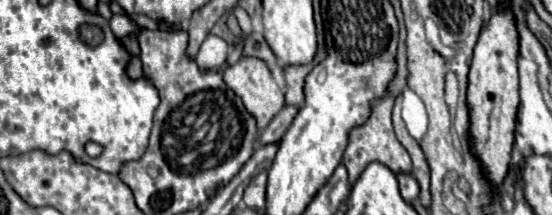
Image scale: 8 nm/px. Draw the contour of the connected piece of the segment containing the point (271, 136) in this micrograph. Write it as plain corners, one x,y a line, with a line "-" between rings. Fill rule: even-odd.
284,106
280,110
280,114
276,114
274,120
268,124
268,128
260,134
262,144
278,142
284,136
284,132
290,128
290,124
292,124
292,120
294,120
296,114
298,114
298,106

